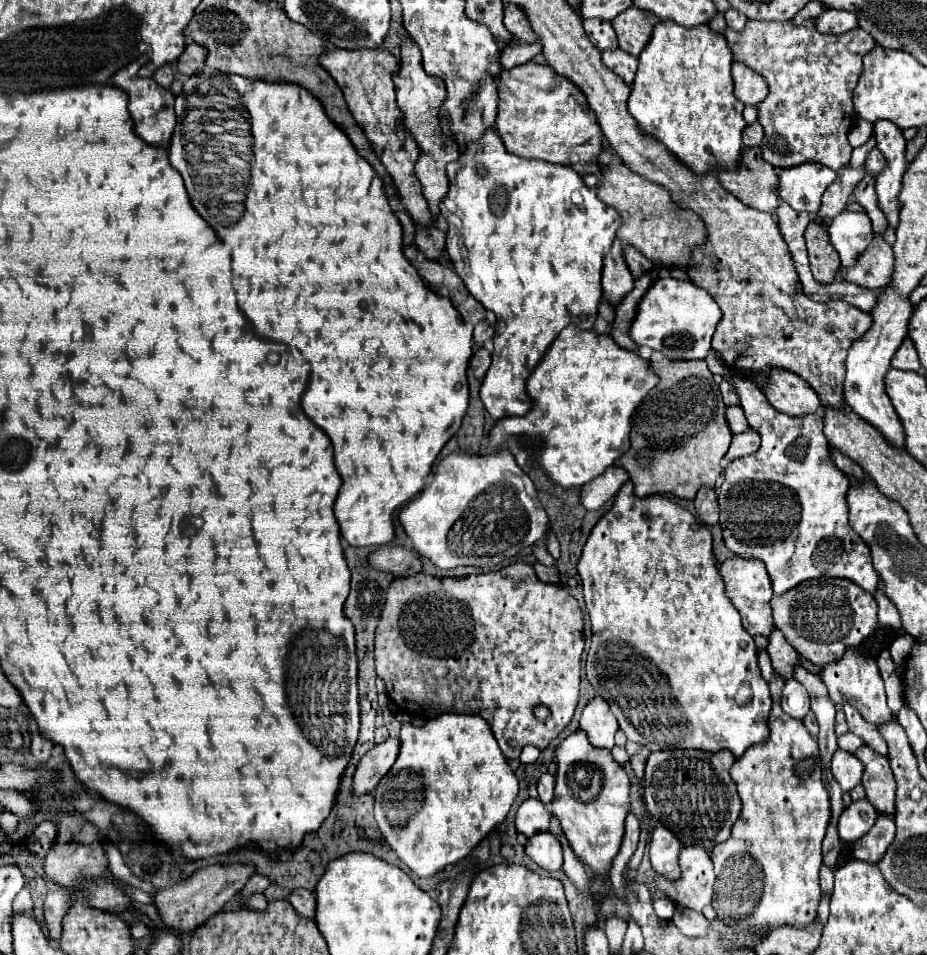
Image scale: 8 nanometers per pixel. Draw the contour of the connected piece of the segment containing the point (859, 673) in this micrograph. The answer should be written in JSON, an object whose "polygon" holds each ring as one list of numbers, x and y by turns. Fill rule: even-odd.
{"polygon":[[849,647,845,651,845,655,837,663,829,663,829,665,823,667,821,679,827,685,829,697,833,699,833,703,837,703,837,705,843,705,843,703,853,705,863,715,865,721,869,721,873,725,881,725,881,723,885,723,885,721,889,721,893,717,891,709,887,707,885,687,883,687,881,675,879,675,877,661,867,651,863,651,859,647]]}

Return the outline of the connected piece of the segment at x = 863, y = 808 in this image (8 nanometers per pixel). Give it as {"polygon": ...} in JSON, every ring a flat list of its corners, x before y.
{"polygon":[[867,799,851,803,849,807,843,809,843,813,837,821,839,839,847,841,847,843,855,843,873,827,875,819,877,819,877,811]]}

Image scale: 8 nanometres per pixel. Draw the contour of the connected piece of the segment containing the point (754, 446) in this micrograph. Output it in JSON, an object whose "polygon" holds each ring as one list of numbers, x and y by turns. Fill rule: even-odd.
{"polygon":[[747,429,739,435,733,435,733,441,731,441,731,447,725,455,727,461,733,461,733,459,739,459,739,457,745,457,745,455,751,455,759,449,759,435,753,431,753,429]]}

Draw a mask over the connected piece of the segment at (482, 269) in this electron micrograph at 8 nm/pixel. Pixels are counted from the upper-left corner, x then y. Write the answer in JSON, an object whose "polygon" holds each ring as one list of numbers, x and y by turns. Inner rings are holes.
{"polygon":[[493,129,479,141,469,143,461,157,447,167,447,175,451,183,449,195,439,205,441,215,449,223,447,255,469,293,497,315,493,361,483,379,479,397,495,421,525,415,533,407,525,389,527,377,543,359,553,339,571,323,581,329,591,329,597,319,597,305,603,295,603,255,609,251,621,227,621,217,583,185,577,171,511,155]]}

